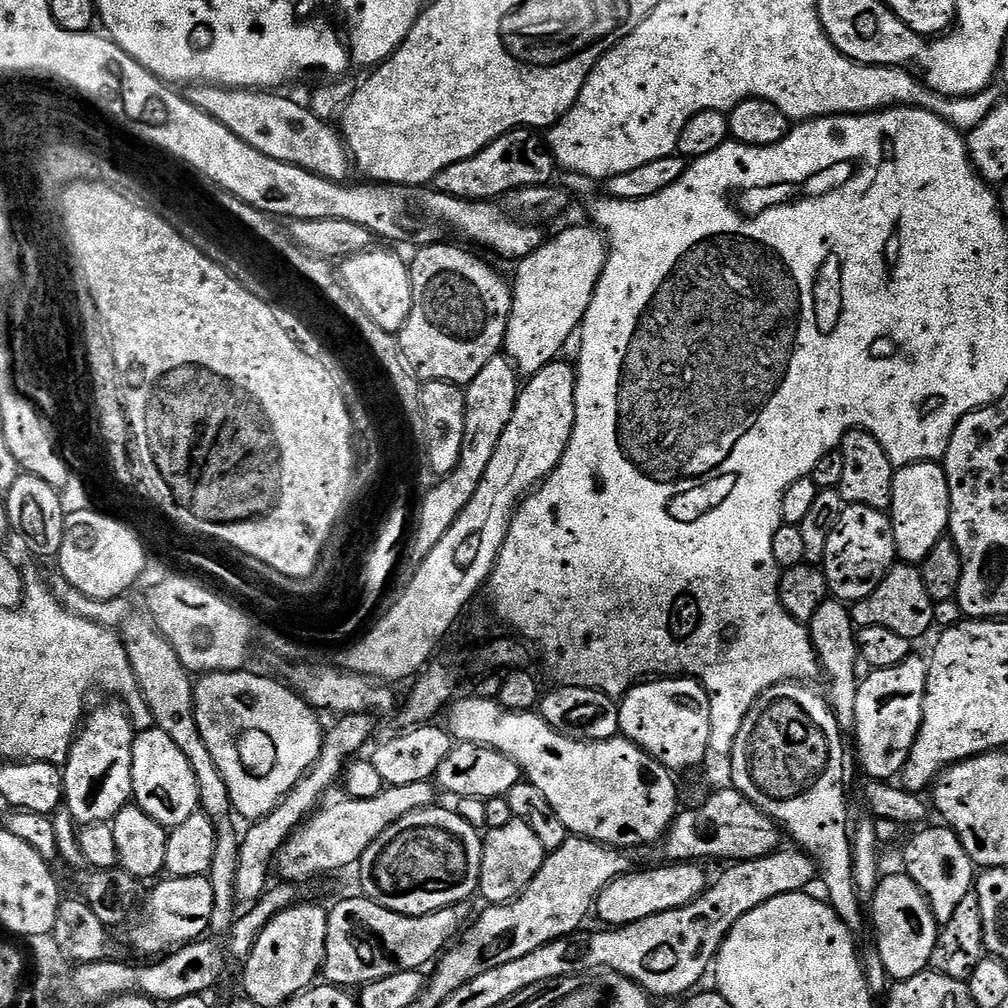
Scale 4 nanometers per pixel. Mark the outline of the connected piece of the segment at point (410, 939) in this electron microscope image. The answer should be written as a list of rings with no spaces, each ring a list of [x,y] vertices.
[[[363,894],[355,895],[336,903],[328,912],[322,976],[329,985],[335,987],[361,988],[393,974],[423,969],[426,967],[424,965],[428,962],[430,964],[467,927],[472,916],[467,901],[452,904],[428,915],[402,916],[378,906]]]

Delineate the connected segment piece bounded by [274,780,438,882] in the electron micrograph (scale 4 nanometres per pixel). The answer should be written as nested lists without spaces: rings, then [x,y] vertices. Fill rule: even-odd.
[[[432,780],[410,782],[406,786],[387,785],[374,798],[353,800],[343,798],[329,808],[321,807],[292,833],[290,839],[280,847],[274,861],[274,872],[284,882],[296,880],[312,880],[315,876],[324,876],[327,872],[340,872],[343,868],[359,865],[364,851],[398,818],[406,818],[406,814],[414,814],[414,810],[433,807],[437,803],[437,789]]]

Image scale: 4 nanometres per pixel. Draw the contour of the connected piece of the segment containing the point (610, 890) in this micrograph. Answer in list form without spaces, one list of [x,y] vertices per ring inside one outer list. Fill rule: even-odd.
[[[668,862],[663,866],[665,868],[648,868],[645,872],[633,870],[609,882],[594,905],[594,916],[604,923],[601,925],[633,924],[666,910],[678,910],[694,902],[694,898],[701,896],[710,883],[709,877],[704,877],[704,872],[700,869],[703,867],[699,863]]]

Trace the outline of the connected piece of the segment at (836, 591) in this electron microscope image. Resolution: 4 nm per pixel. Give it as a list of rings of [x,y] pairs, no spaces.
[[[845,504],[842,518],[838,518],[838,526],[834,526],[826,542],[822,567],[829,593],[835,599],[845,602],[866,598],[878,586],[878,582],[886,578],[897,560],[891,515],[887,511],[870,506]]]

